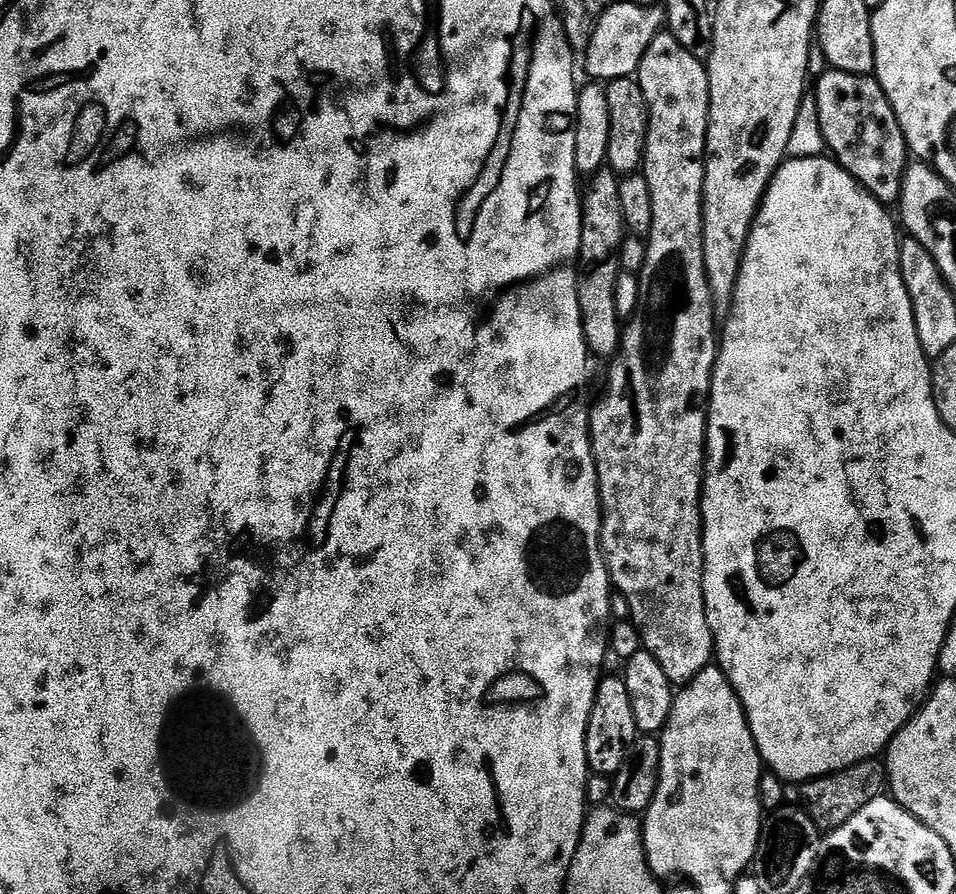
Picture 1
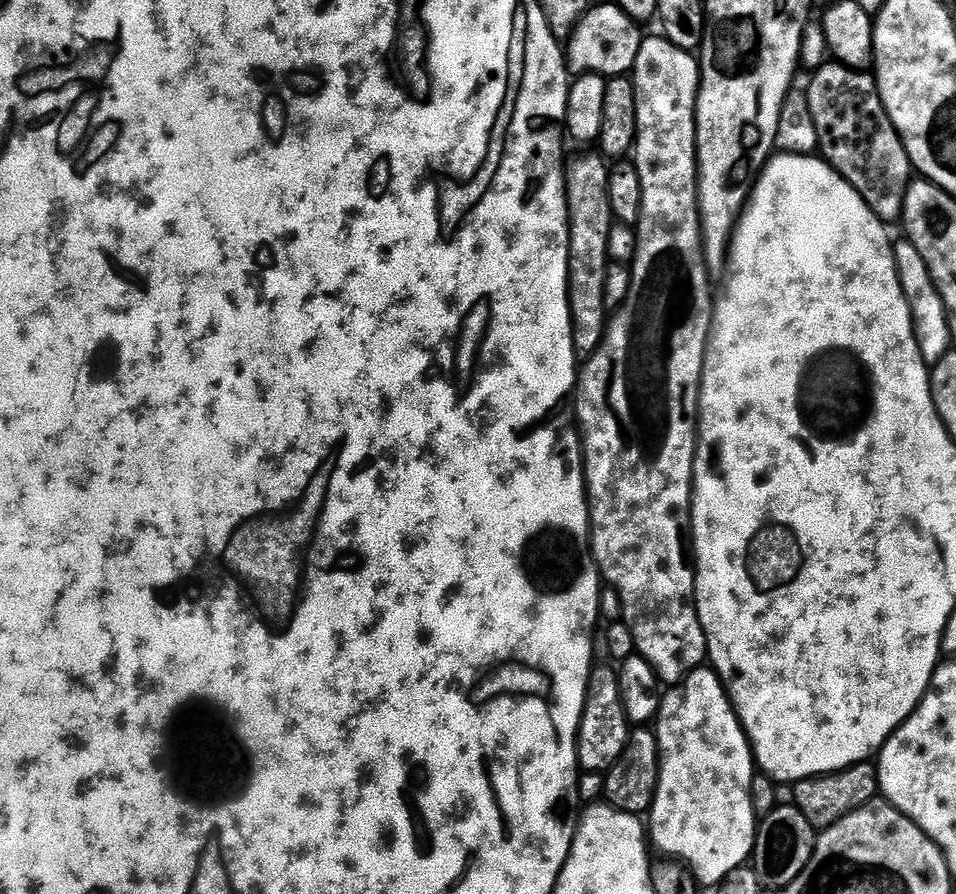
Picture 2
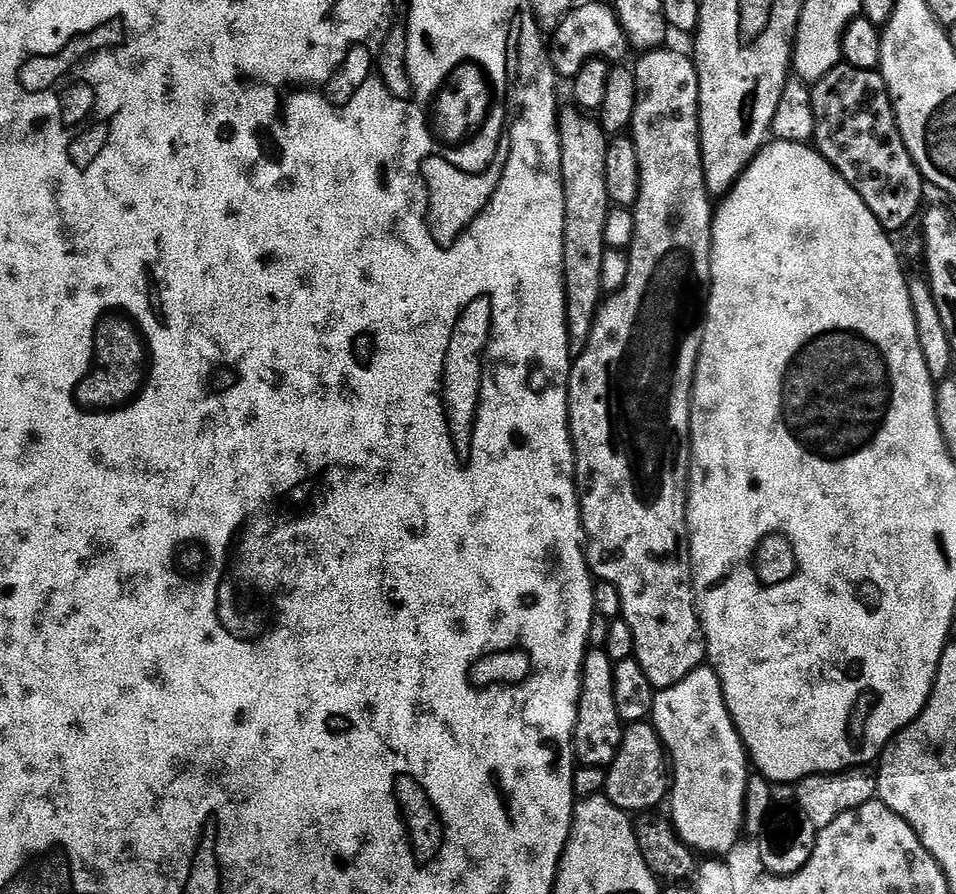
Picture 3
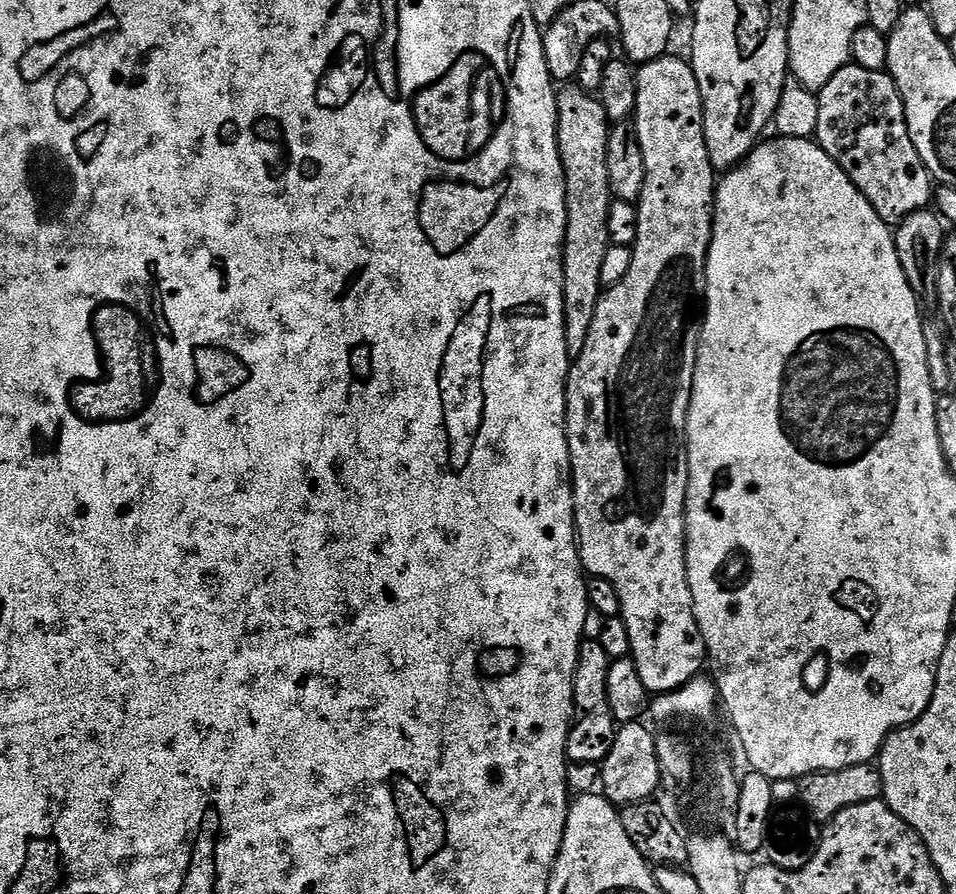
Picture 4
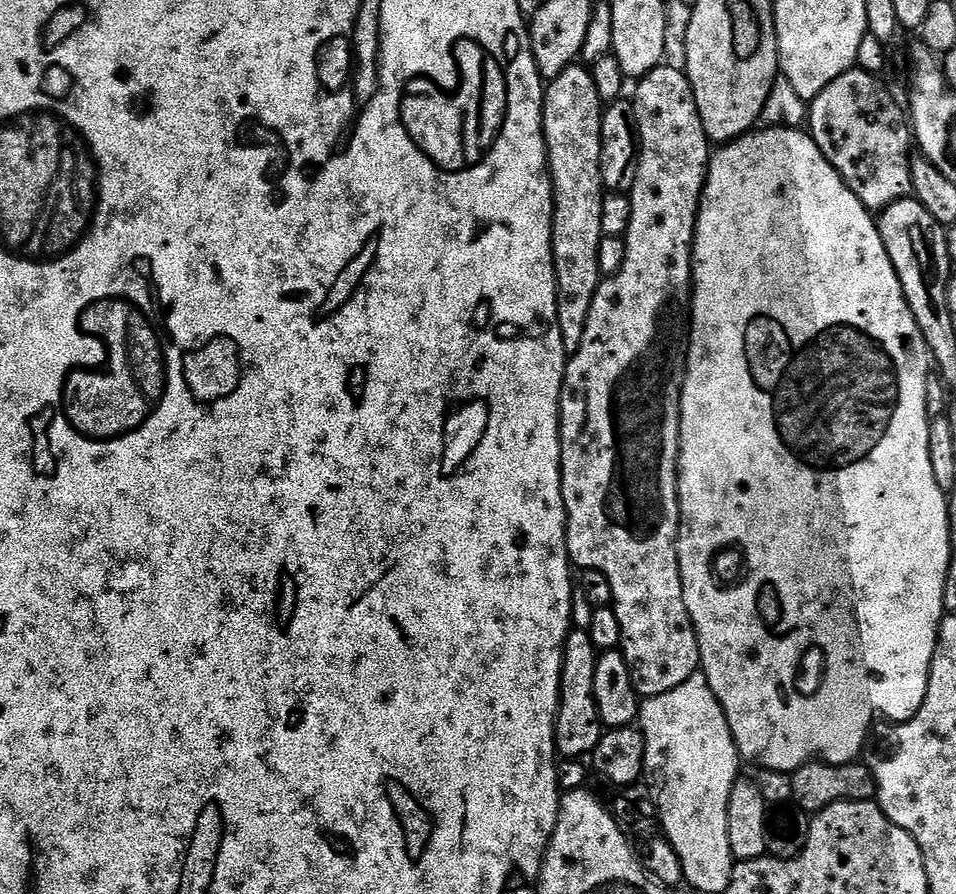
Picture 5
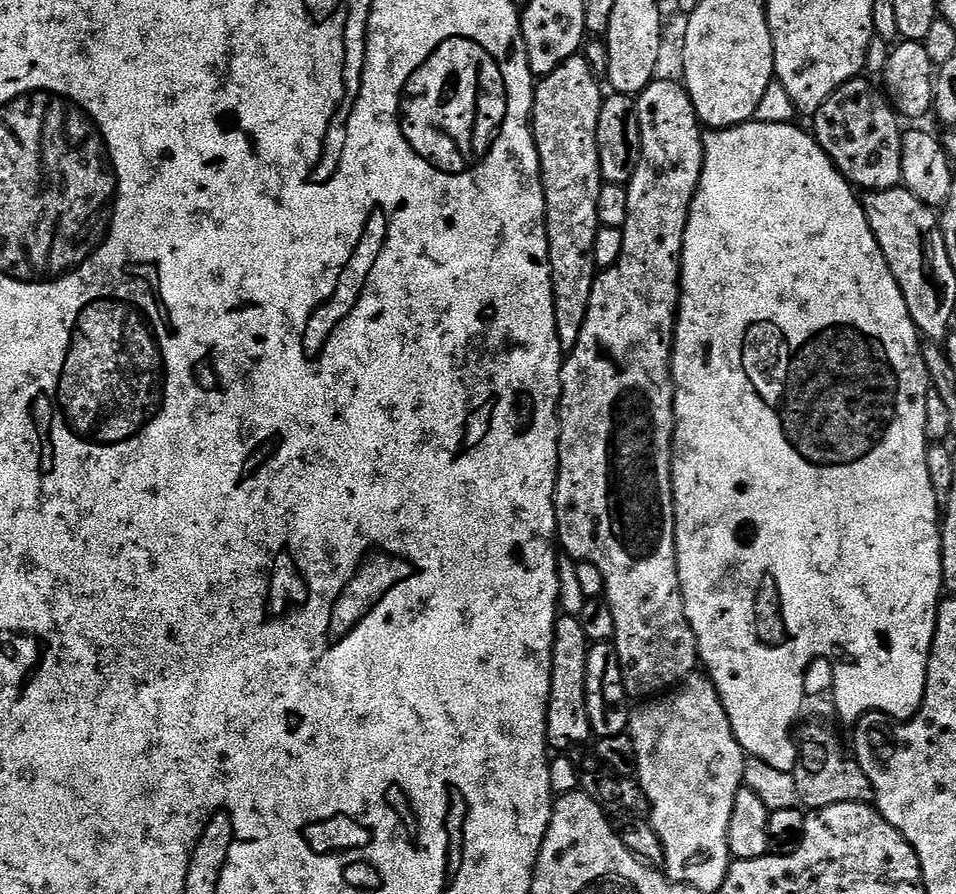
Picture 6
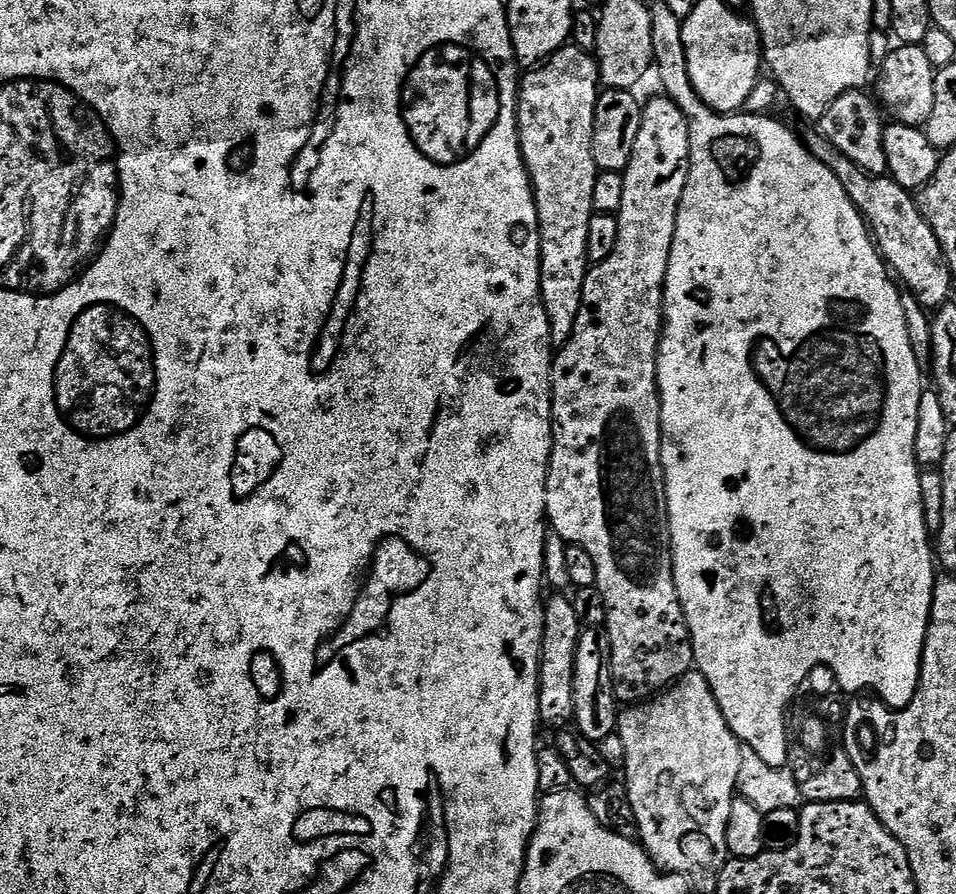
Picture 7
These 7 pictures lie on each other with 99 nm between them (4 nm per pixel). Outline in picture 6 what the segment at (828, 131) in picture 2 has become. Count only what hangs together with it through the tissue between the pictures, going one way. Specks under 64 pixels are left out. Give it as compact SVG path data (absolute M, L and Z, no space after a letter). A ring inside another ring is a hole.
M857 78L846 82L841 88L834 90L834 94L830 94L826 103L814 113L814 120L816 120L814 135L822 146L822 150L830 157L849 184L864 192L884 192L887 188L897 187L902 181L900 142L902 120L885 93L864 79Z

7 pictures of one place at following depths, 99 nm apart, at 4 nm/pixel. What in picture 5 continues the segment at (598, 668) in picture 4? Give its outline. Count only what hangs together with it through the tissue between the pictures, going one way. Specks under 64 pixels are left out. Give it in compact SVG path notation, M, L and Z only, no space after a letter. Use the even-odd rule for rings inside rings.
M587 631L569 632L564 643L564 661L560 679L560 713L556 716L556 751L564 758L584 758L596 749L602 735L600 711L594 698L594 670L598 649Z

